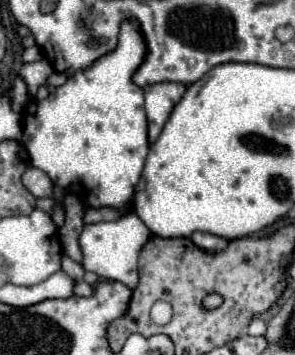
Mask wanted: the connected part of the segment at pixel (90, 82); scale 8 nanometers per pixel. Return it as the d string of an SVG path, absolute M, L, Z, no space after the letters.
M123 22L117 50L107 54L107 58L99 58L95 66L75 72L53 94L41 102L29 104L25 110L25 130L21 142L29 152L31 164L43 170L53 184L81 196L91 208L125 208L131 204L135 186L141 178L149 150L147 118L143 90L131 82L131 74L141 66L145 52L147 48L143 46L139 26L135 26L135 22Z

